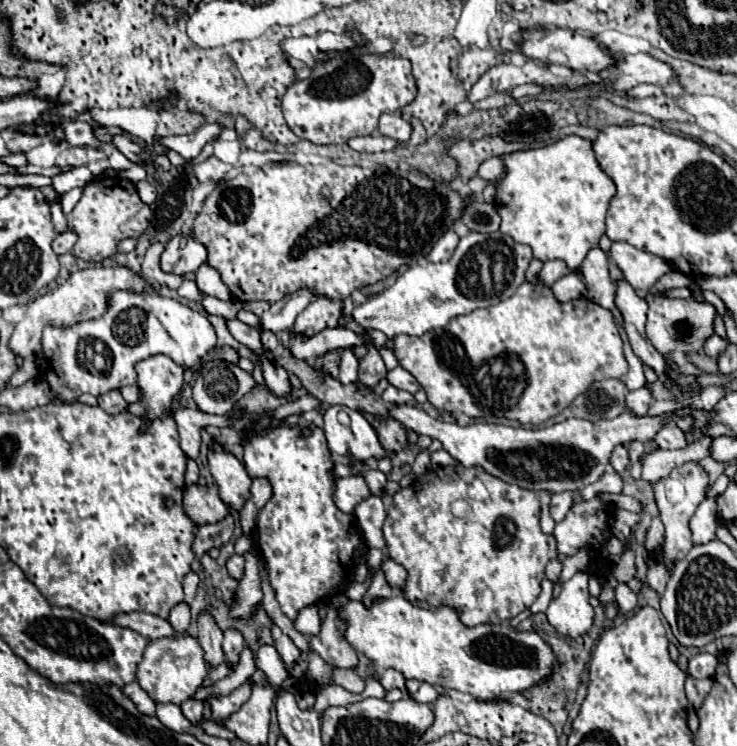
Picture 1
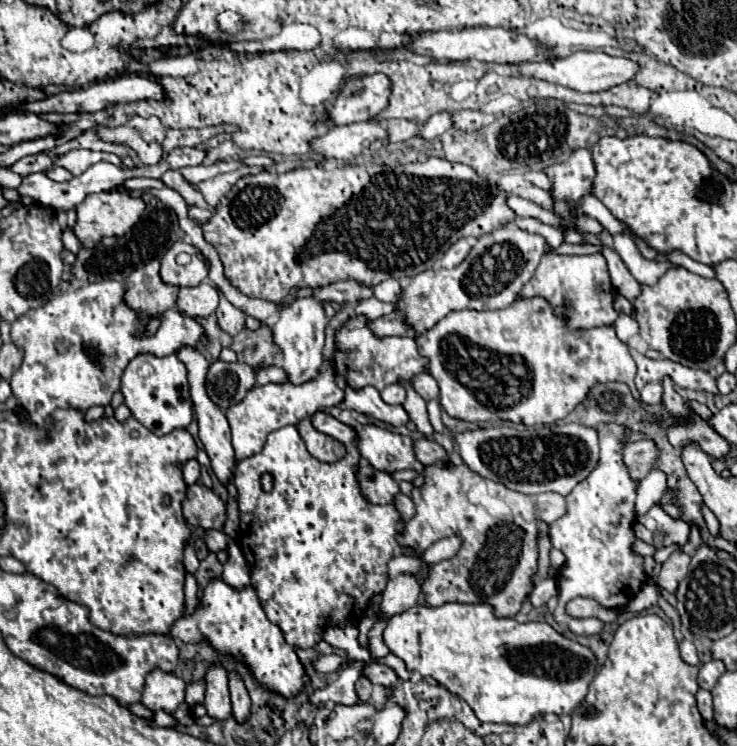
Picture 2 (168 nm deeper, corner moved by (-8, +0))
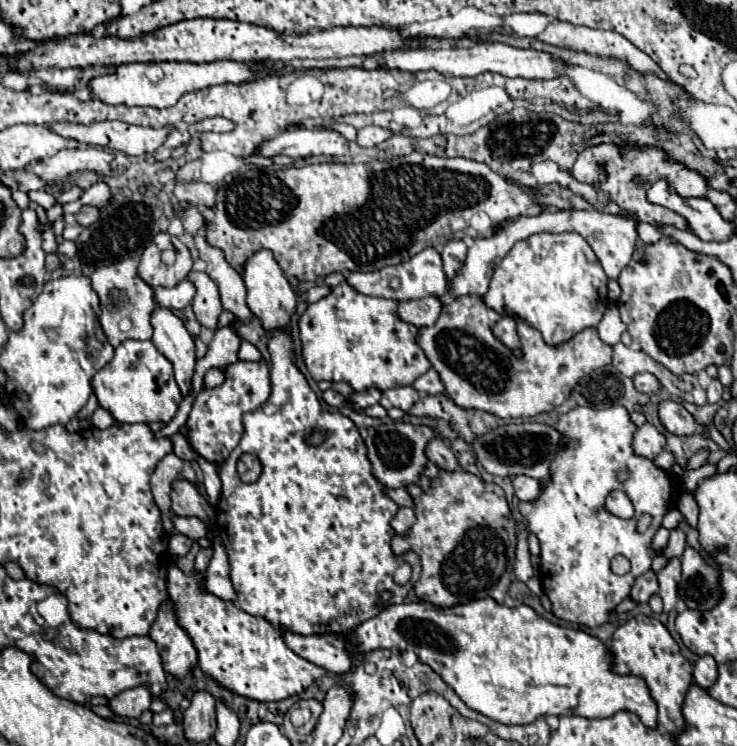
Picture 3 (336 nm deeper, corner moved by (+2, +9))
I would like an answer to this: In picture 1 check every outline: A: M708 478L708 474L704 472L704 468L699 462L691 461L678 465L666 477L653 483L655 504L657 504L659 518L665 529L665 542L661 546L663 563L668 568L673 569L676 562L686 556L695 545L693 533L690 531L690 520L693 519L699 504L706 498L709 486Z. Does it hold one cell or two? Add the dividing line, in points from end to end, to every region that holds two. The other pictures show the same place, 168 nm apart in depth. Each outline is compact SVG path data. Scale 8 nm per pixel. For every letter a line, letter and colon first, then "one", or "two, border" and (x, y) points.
A: one

